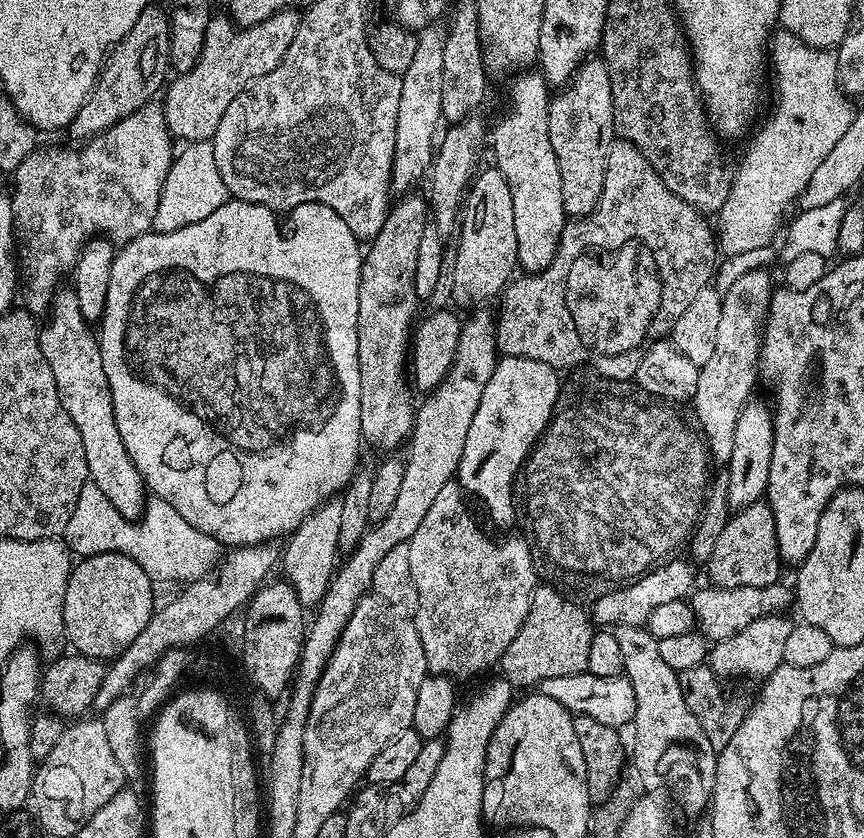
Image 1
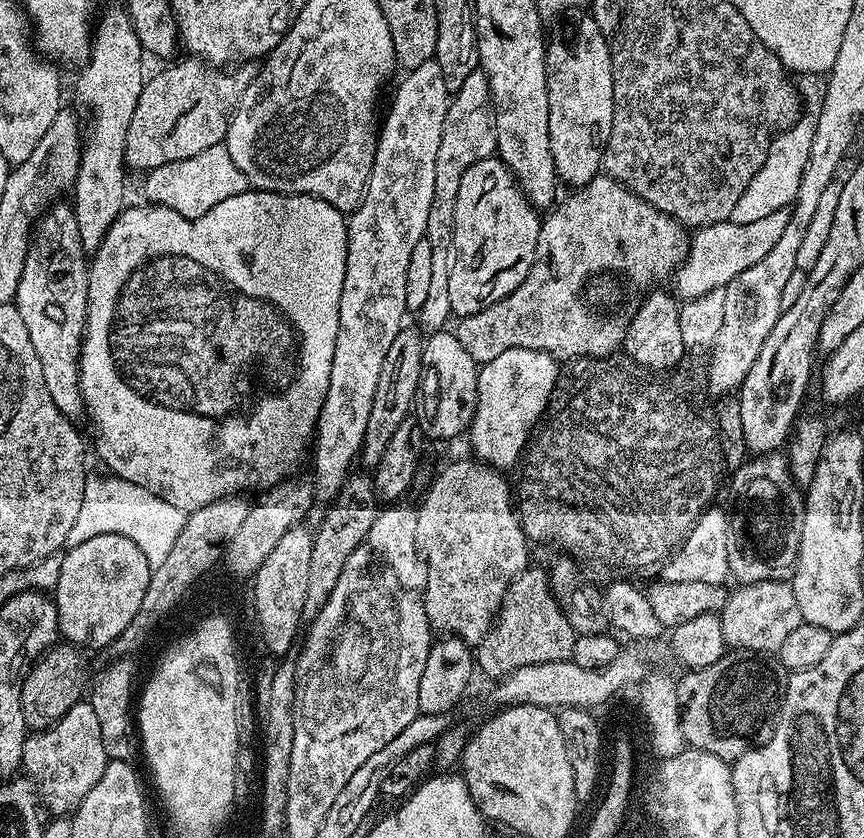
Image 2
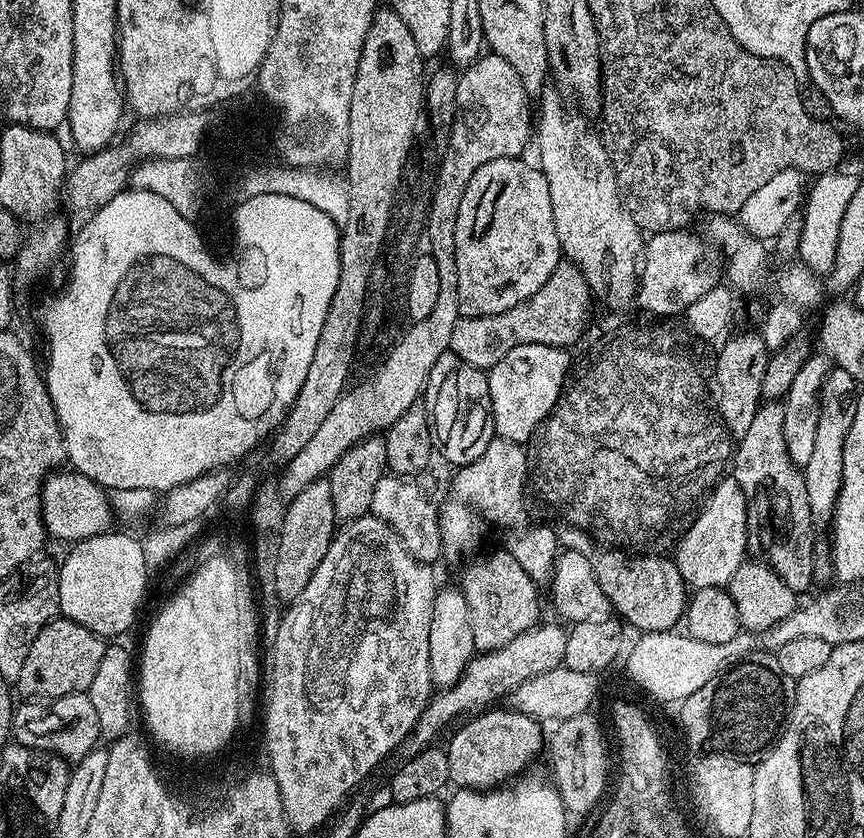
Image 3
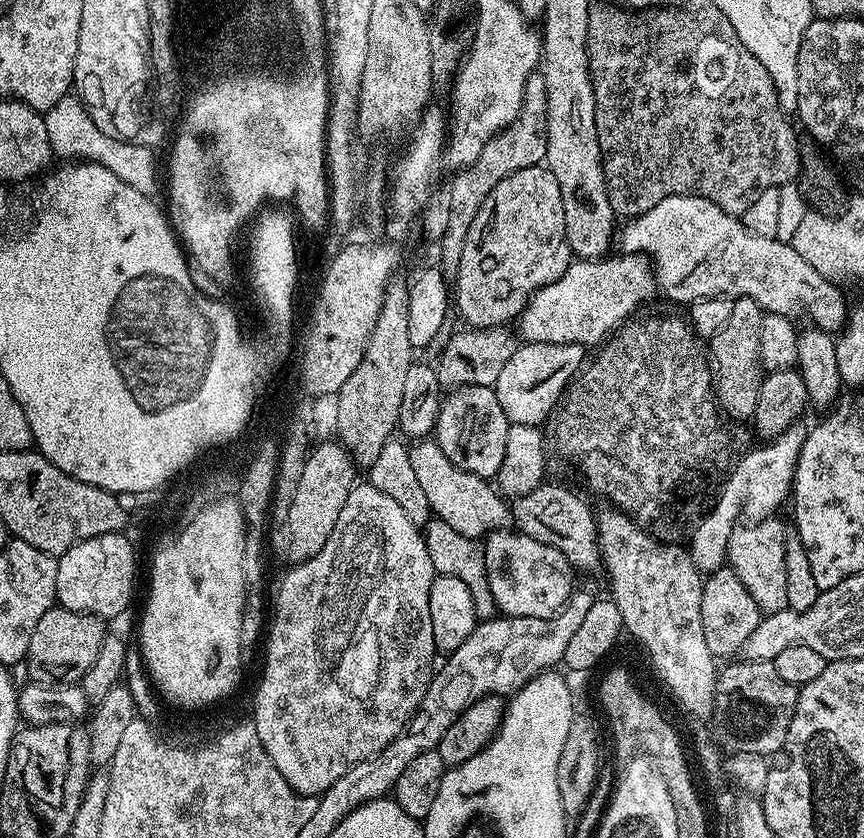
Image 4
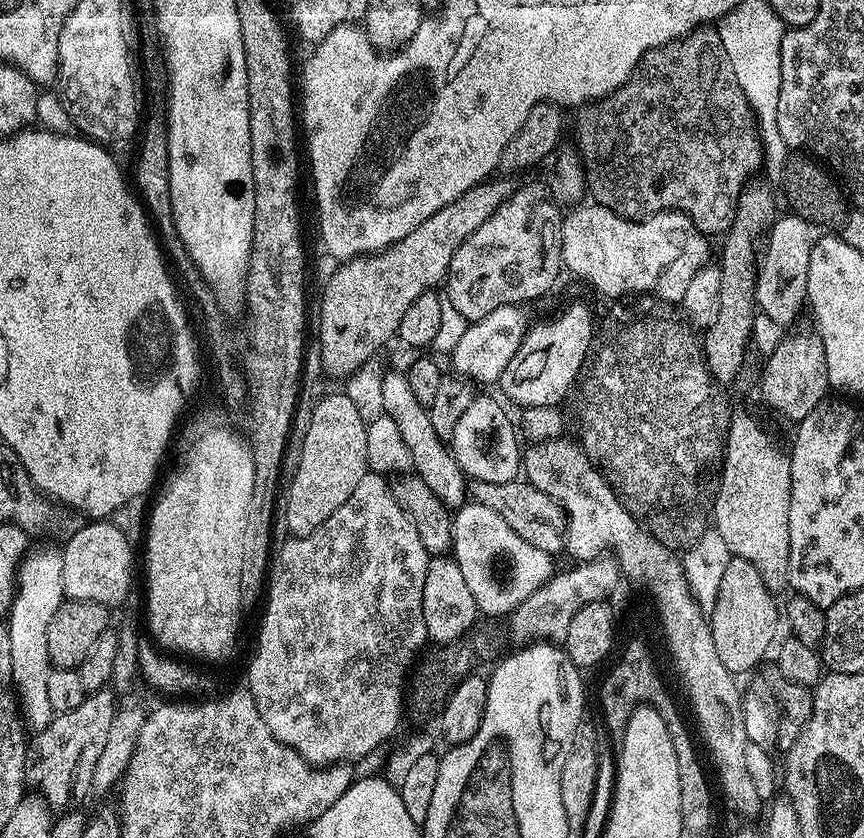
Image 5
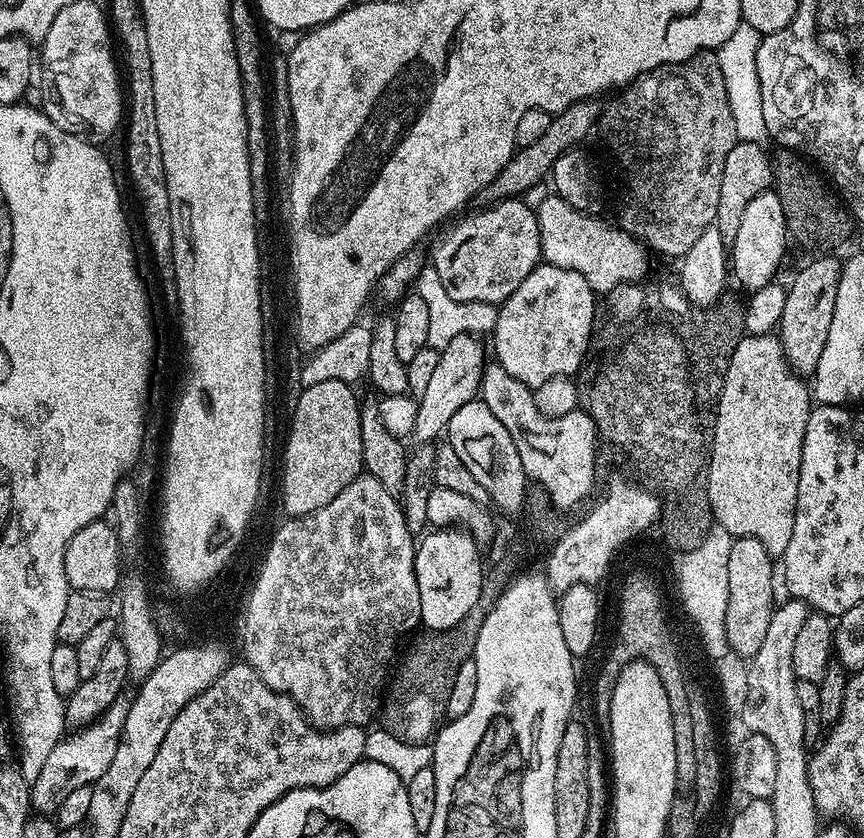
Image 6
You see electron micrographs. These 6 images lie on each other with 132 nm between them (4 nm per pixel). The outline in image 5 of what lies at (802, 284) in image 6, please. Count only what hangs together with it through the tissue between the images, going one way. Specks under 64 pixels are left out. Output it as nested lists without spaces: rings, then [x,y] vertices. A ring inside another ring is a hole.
[[[796,332],[785,335],[778,350],[774,350],[763,361],[764,377],[758,380],[758,392],[780,416],[791,422],[806,418],[829,395],[828,371],[826,370],[826,350],[819,335],[808,332]]]

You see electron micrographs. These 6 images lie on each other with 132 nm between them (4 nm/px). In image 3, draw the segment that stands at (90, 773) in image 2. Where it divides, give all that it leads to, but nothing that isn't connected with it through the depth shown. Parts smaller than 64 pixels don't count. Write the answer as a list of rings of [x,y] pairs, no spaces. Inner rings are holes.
[[[75,692],[60,696],[47,706],[40,706],[37,712],[29,716],[26,709],[17,707],[12,714],[11,739],[27,748],[39,748],[42,752],[50,752],[69,762],[77,762],[90,754],[101,743],[102,737],[94,702],[90,702],[87,694]]]

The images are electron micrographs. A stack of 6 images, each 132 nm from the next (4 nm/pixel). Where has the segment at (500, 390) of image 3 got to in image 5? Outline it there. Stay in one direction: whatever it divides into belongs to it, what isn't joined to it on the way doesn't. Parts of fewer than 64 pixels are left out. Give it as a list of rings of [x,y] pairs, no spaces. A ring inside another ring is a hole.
[[[585,303],[572,304],[557,320],[548,320],[545,324],[533,323],[529,327],[520,348],[510,358],[498,381],[498,387],[514,403],[520,404],[521,409],[547,404],[556,406],[556,397],[565,386],[571,385],[572,374],[585,353],[588,327],[592,323],[587,316],[589,309]]]

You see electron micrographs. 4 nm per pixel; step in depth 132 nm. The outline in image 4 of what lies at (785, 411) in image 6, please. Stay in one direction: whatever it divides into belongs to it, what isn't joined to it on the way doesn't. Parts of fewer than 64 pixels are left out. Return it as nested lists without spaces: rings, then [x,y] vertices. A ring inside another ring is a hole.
[[[760,518],[757,524],[741,523],[730,534],[727,567],[733,568],[746,586],[750,598],[758,602],[761,613],[782,612],[788,608],[786,602],[786,529],[776,518]]]

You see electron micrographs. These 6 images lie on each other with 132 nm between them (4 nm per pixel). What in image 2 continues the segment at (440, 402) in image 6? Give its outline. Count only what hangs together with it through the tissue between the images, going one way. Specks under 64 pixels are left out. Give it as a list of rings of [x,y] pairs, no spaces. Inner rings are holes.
[[[782,207],[746,225],[736,225],[732,220],[723,220],[705,228],[695,229],[688,246],[688,257],[674,273],[675,295],[686,301],[712,292],[715,288],[724,289],[731,280],[738,278],[738,274],[742,274],[742,270],[748,270],[750,266],[754,266],[754,262],[766,258],[778,238],[782,238],[789,215],[789,209]]]

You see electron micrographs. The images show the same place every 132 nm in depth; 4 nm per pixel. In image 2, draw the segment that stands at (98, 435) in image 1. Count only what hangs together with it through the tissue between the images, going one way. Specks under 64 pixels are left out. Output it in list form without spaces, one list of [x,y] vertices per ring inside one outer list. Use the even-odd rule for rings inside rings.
[[[53,203],[35,225],[14,303],[18,314],[22,314],[22,322],[26,322],[34,354],[42,362],[46,390],[50,390],[54,406],[73,422],[79,421],[79,416],[83,417],[86,412],[80,389],[80,348],[84,345],[84,327],[88,324],[89,267],[90,260],[78,238],[78,218],[74,218],[71,203]]]

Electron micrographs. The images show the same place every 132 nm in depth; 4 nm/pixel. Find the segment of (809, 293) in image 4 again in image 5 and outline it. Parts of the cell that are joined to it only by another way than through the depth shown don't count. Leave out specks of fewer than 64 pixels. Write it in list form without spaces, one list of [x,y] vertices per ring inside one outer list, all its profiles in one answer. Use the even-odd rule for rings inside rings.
[[[584,202],[576,208],[572,213],[563,217],[560,225],[560,258],[565,269],[568,268],[580,280],[585,280],[586,283],[592,287],[597,288],[604,296],[612,296],[608,298],[620,298],[623,292],[653,292],[657,296],[657,301],[660,302],[680,302],[683,301],[686,294],[686,286],[690,284],[690,278],[694,278],[694,274],[698,274],[698,270],[703,268],[705,264],[709,263],[710,256],[708,256],[708,240],[709,237],[705,233],[700,232],[694,226],[694,222],[684,212],[655,212],[652,216],[643,218],[625,218],[614,214],[610,210],[606,210],[600,204],[595,202]]]

